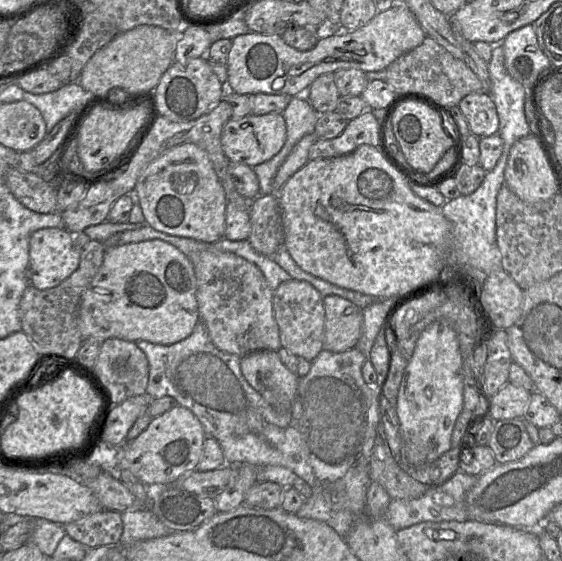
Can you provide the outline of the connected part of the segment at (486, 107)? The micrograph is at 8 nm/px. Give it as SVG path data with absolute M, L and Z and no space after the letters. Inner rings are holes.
M476 92L465 96L458 104L470 131L478 138L498 133L499 117L489 92Z

